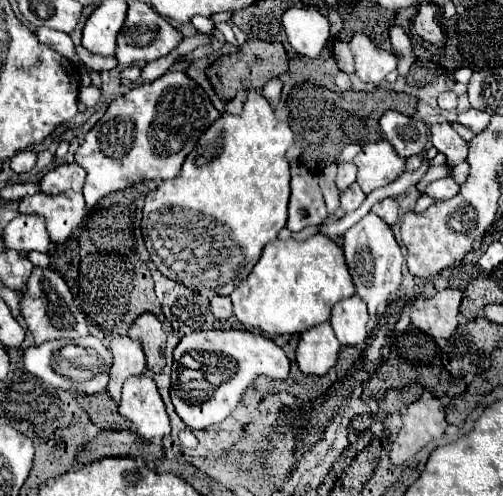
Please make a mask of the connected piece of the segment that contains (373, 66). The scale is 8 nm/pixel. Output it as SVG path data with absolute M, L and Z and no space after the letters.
M355 32L349 46L355 56L357 76L367 84L377 86L389 72L397 68L397 58L391 52L377 48L373 40L363 32Z

